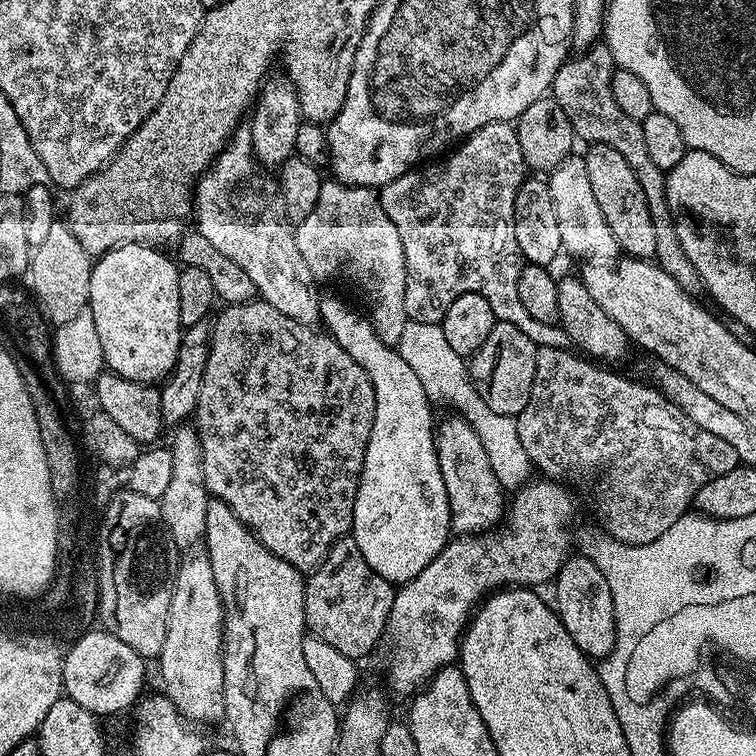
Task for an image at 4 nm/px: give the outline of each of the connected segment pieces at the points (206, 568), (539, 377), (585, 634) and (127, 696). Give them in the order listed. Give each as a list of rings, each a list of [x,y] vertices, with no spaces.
[[[185,555],[180,561],[180,569],[176,575],[176,585],[170,598],[170,614],[166,618],[166,642],[162,642],[158,663],[160,663],[160,680],[164,683],[163,695],[168,696],[170,702],[174,702],[174,706],[184,715],[185,720],[195,722],[201,726],[209,726],[208,724],[214,723],[215,720],[218,720],[218,722],[224,720],[224,603],[218,592],[218,586],[214,582],[214,570],[210,566],[207,555]]]
[[[537,348],[536,349],[536,369],[534,370],[534,386],[530,390],[530,402],[526,402],[526,410],[522,410],[516,417],[518,426],[518,439],[522,441],[526,454],[530,454],[533,465],[540,468],[545,477],[551,478],[557,482],[569,482],[568,480],[585,480],[586,483],[592,484],[596,491],[596,512],[600,515],[599,527],[608,535],[613,536],[618,542],[623,544],[645,544],[654,542],[654,538],[662,538],[678,518],[682,518],[689,511],[688,507],[693,507],[698,490],[706,486],[718,474],[726,474],[731,468],[735,468],[738,461],[734,454],[734,449],[730,447],[730,442],[722,438],[717,438],[715,434],[709,434],[702,430],[702,426],[694,426],[678,406],[674,406],[668,399],[660,393],[659,388],[649,386],[647,383],[635,384],[632,380],[627,380],[624,376],[619,376],[616,372],[607,372],[607,367],[585,358],[568,348]]]
[[[579,554],[569,555],[568,561],[562,566],[560,573],[556,575],[554,589],[556,588],[556,600],[554,607],[560,615],[562,626],[570,630],[570,638],[578,642],[578,646],[593,661],[603,661],[614,650],[616,641],[616,619],[614,618],[614,598],[610,594],[610,586],[590,562],[590,558]]]
[[[89,630],[83,636],[75,637],[71,643],[72,649],[68,653],[65,651],[62,656],[64,662],[63,691],[67,699],[78,702],[78,706],[86,706],[86,710],[90,710],[97,718],[112,716],[115,712],[124,712],[128,707],[131,709],[141,699],[140,691],[144,688],[145,657],[130,650],[126,642],[122,642],[105,630]]]

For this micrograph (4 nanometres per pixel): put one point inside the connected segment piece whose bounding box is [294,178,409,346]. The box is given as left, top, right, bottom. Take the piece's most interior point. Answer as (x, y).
(348, 235)

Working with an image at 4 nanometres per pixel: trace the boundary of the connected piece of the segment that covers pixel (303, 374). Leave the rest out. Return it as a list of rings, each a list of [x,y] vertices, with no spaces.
[[[259,298],[248,300],[244,304],[229,304],[215,313],[210,324],[208,357],[206,358],[206,374],[202,374],[202,394],[198,394],[198,406],[194,413],[194,427],[200,435],[202,446],[202,474],[204,484],[208,488],[209,497],[226,502],[230,510],[250,531],[278,558],[290,562],[299,572],[311,573],[319,568],[320,563],[328,557],[328,552],[336,543],[349,535],[354,522],[354,500],[358,494],[360,475],[364,469],[366,446],[370,442],[370,434],[374,430],[374,386],[370,382],[370,374],[338,346],[334,337],[327,331],[317,330],[311,324],[294,322],[294,318],[286,318],[282,310],[274,310],[266,301]]]

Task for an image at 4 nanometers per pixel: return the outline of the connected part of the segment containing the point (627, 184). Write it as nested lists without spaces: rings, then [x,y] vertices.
[[[594,144],[583,153],[586,170],[590,177],[590,186],[594,190],[594,198],[602,209],[602,218],[606,218],[606,226],[614,234],[619,251],[638,260],[652,260],[654,252],[654,221],[650,218],[650,210],[646,206],[646,194],[634,178],[634,170],[618,150],[605,144]]]

